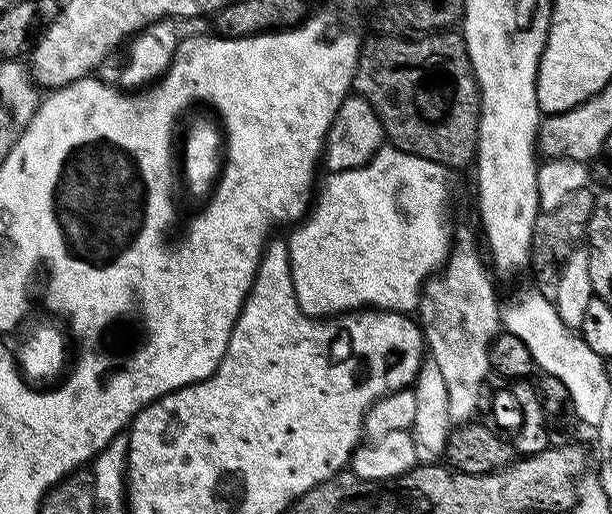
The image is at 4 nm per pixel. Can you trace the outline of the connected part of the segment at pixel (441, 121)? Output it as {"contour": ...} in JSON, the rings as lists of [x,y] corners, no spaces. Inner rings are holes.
{"contour":[[[431,33],[429,36],[381,36],[361,43],[358,66],[354,69],[357,97],[368,100],[386,133],[386,142],[409,154],[439,162],[447,168],[466,166],[475,161],[478,149],[478,121],[482,97],[466,42],[461,33]]]}

